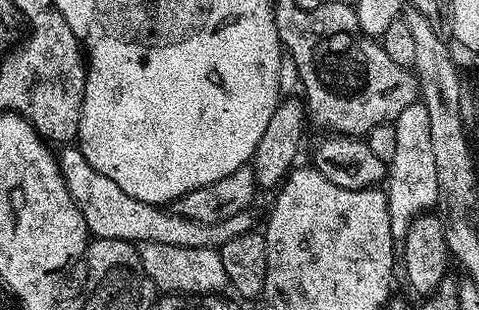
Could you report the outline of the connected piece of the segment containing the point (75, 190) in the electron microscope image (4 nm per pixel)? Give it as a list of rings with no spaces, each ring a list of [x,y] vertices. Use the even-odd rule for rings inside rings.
[[[61,147],[58,159],[60,173],[66,182],[66,190],[70,190],[70,196],[74,198],[89,233],[95,239],[130,240],[137,245],[162,242],[162,246],[194,246],[218,250],[226,242],[230,242],[230,238],[238,238],[238,234],[253,231],[251,211],[239,212],[234,214],[234,218],[226,218],[226,222],[211,224],[182,218],[174,210],[164,206],[138,202],[138,198],[130,198],[130,194],[126,194],[126,190],[121,190],[111,178],[106,178],[106,174],[98,174],[98,170],[94,170],[94,166],[86,162],[79,147]]]

